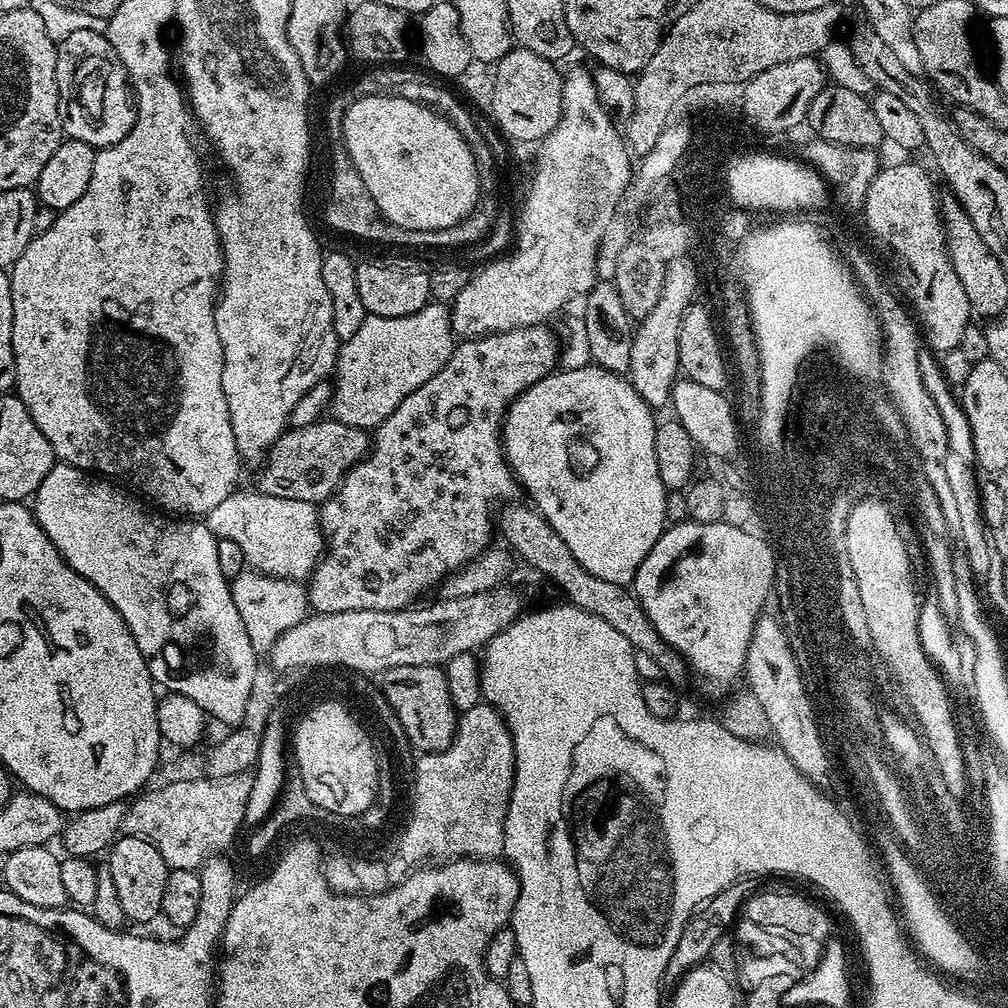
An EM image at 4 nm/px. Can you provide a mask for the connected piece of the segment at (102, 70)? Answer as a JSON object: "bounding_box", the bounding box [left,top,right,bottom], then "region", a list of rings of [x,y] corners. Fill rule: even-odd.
{"bounding_box":[56,30,136,148],"region":[[[77,30],[56,45],[56,81],[60,95],[60,121],[64,127],[64,136],[70,140],[86,142],[91,148],[109,148],[114,142],[122,142],[134,126],[136,110],[134,96],[130,91],[128,72],[118,58],[114,46],[110,46],[104,32]]]}

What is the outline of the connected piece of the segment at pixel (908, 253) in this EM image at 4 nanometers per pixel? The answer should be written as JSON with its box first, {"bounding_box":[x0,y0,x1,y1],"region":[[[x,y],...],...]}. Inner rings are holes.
{"bounding_box":[862,164,974,354],"region":[[[892,164],[889,168],[888,165],[881,167],[874,182],[870,182],[870,190],[862,205],[863,212],[873,238],[878,243],[885,244],[892,255],[892,268],[896,271],[895,287],[902,293],[903,299],[910,302],[911,311],[922,329],[927,347],[936,354],[959,348],[962,330],[966,330],[974,313],[972,303],[966,298],[966,290],[962,290],[962,282],[958,282],[958,274],[954,274],[954,266],[944,246],[944,226],[940,218],[938,195],[936,196],[936,188],[932,185],[931,178],[916,164]]]}

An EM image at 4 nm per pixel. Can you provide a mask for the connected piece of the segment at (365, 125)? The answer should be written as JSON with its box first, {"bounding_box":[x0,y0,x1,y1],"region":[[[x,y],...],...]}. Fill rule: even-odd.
{"bounding_box":[343,96,481,231],"region":[[[361,96],[345,112],[343,136],[377,210],[394,226],[438,231],[462,222],[475,211],[481,193],[474,154],[454,125],[427,105],[406,97]]]}

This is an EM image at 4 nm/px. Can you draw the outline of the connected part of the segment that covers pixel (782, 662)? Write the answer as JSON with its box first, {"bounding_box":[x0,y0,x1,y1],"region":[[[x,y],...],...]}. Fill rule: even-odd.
{"bounding_box":[743,614,832,786],"region":[[[764,614],[756,621],[750,646],[746,650],[743,675],[746,680],[748,676],[747,687],[766,710],[775,743],[811,784],[824,786],[832,772],[832,764],[828,761],[830,748],[822,735],[818,713],[808,695],[795,654],[792,653],[788,634],[779,619],[771,620],[768,614]]]}

